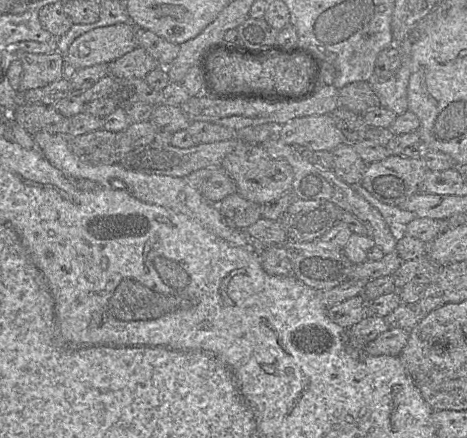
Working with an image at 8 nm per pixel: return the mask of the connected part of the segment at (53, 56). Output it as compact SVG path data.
M58 51L48 54L16 52L22 66L20 94L26 90L46 86L67 75L65 59Z

